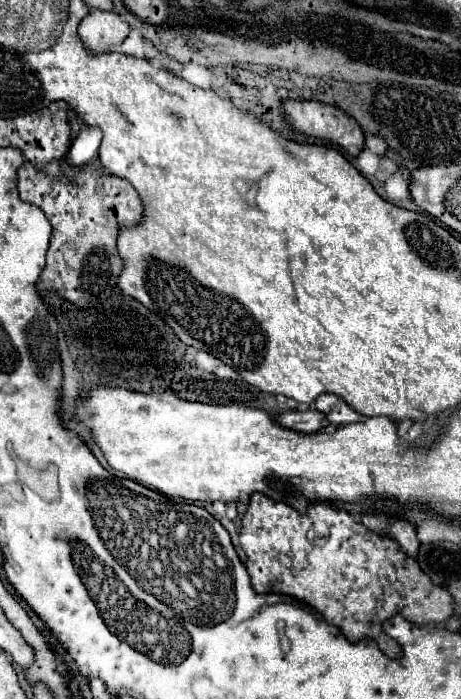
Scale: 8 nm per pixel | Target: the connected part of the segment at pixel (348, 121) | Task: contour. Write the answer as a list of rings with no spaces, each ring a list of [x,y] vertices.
[[[284,100],[284,112],[298,132],[334,142],[350,156],[358,156],[366,146],[364,132],[358,128],[356,120],[336,106],[314,100]]]

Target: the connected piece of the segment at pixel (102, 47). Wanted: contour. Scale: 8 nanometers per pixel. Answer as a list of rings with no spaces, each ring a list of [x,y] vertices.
[[[92,10],[78,26],[78,36],[90,54],[106,54],[128,36],[128,24],[114,12]]]

